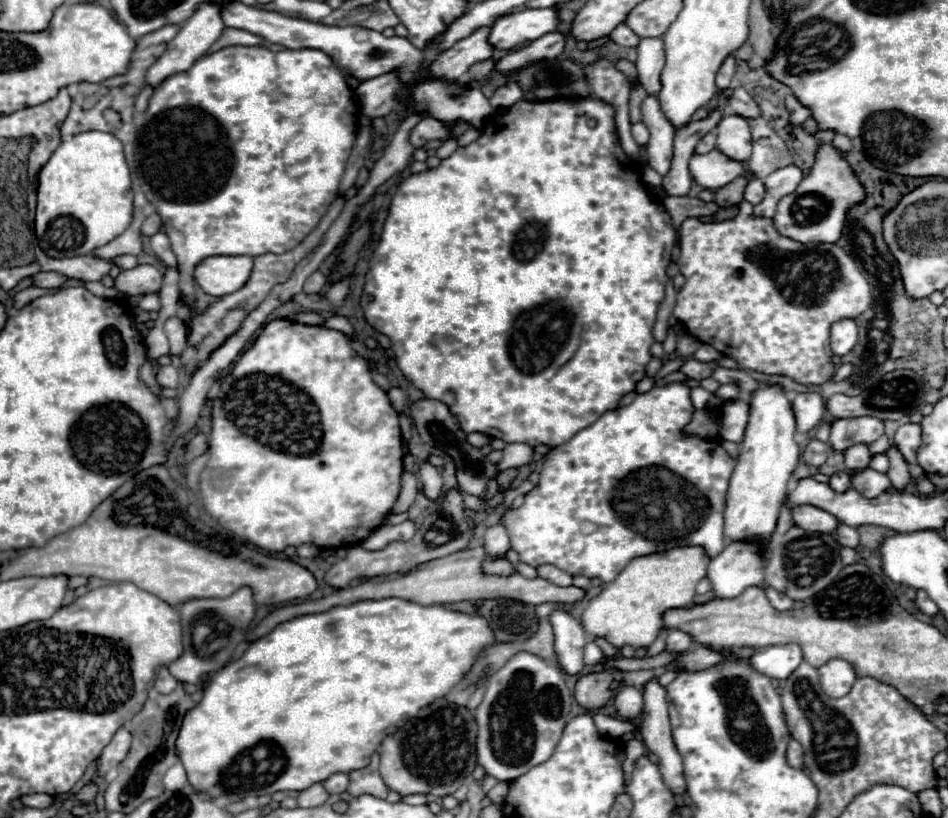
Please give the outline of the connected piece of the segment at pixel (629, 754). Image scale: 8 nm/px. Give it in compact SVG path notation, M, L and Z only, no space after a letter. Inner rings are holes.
M628 742L626 744L626 762L624 762L624 768L626 768L626 776L630 776L632 768L634 768L634 760L638 760L640 756L644 756L646 748L644 748L644 742Z

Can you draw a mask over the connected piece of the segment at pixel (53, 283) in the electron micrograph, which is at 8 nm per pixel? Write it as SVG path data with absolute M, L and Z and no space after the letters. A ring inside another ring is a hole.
M38 272L32 276L34 278L34 286L38 288L48 288L48 290L54 290L54 288L60 288L64 284L64 276L58 274L58 272Z

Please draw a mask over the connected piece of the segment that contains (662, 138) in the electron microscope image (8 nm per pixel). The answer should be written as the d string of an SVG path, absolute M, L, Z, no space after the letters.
M648 94L642 100L642 122L650 130L650 142L646 146L648 154L648 166L654 168L660 176L664 176L670 170L670 156L672 156L672 140L674 140L674 126L666 120L666 116L660 110L658 98Z

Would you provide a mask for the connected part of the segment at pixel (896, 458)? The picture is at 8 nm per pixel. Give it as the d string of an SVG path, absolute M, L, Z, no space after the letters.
M890 448L890 450L886 452L886 456L890 458L888 478L890 478L892 486L894 486L896 490L906 488L906 486L912 482L910 474L908 474L908 464L906 464L906 460L902 460L902 454L898 452L898 448Z

